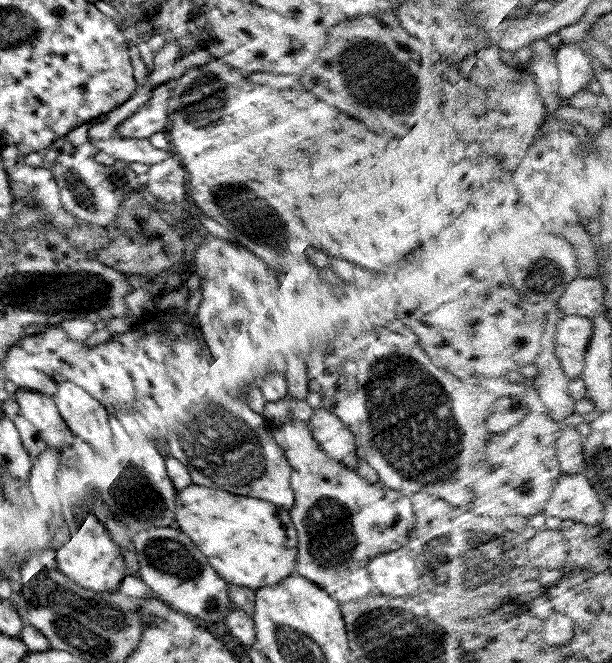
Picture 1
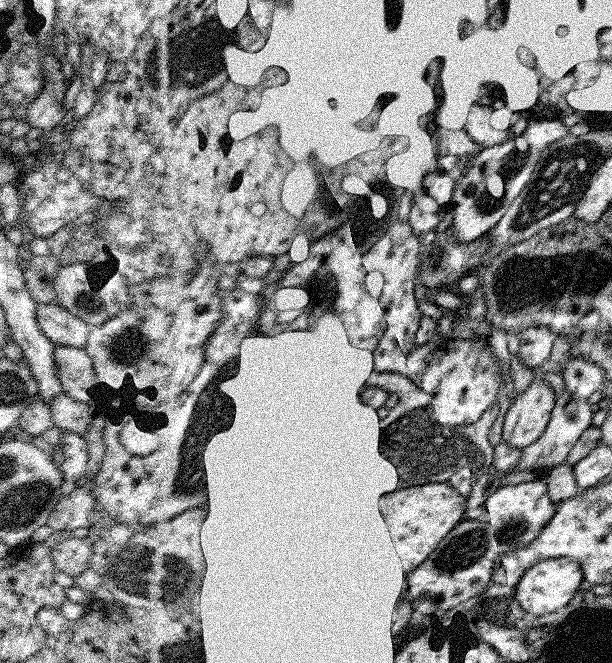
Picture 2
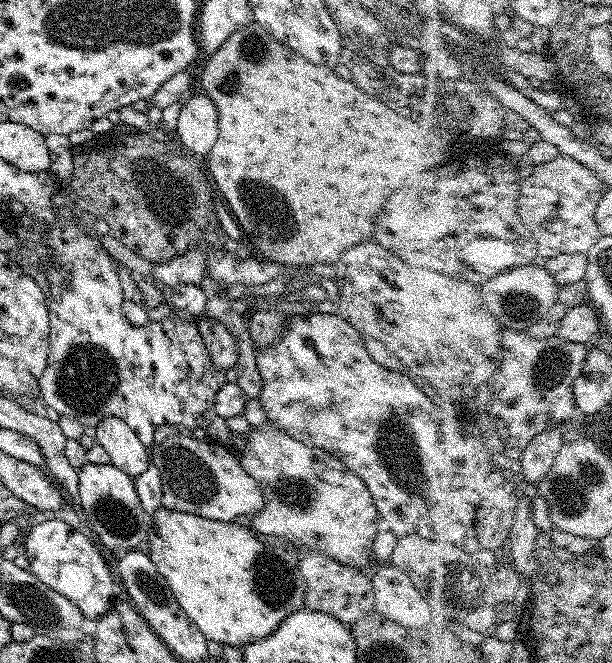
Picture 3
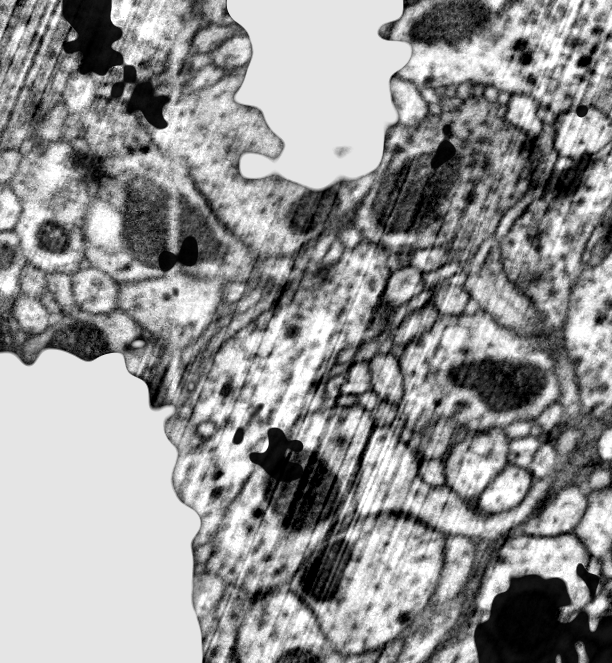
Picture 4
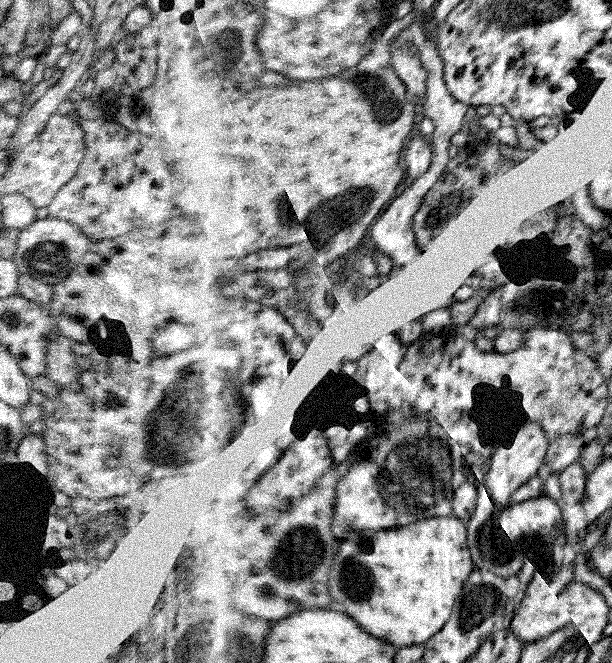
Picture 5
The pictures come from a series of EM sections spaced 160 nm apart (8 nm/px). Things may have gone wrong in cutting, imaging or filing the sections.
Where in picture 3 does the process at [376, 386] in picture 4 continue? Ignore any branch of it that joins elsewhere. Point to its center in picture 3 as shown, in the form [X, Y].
[221, 344]

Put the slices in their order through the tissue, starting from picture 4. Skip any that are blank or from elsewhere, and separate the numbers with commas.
4, 3, 5, 1, 2

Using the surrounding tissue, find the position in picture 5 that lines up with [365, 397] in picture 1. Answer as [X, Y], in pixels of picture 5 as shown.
[249, 401]

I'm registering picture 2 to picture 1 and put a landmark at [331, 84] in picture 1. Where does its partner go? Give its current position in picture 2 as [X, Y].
[245, 41]

